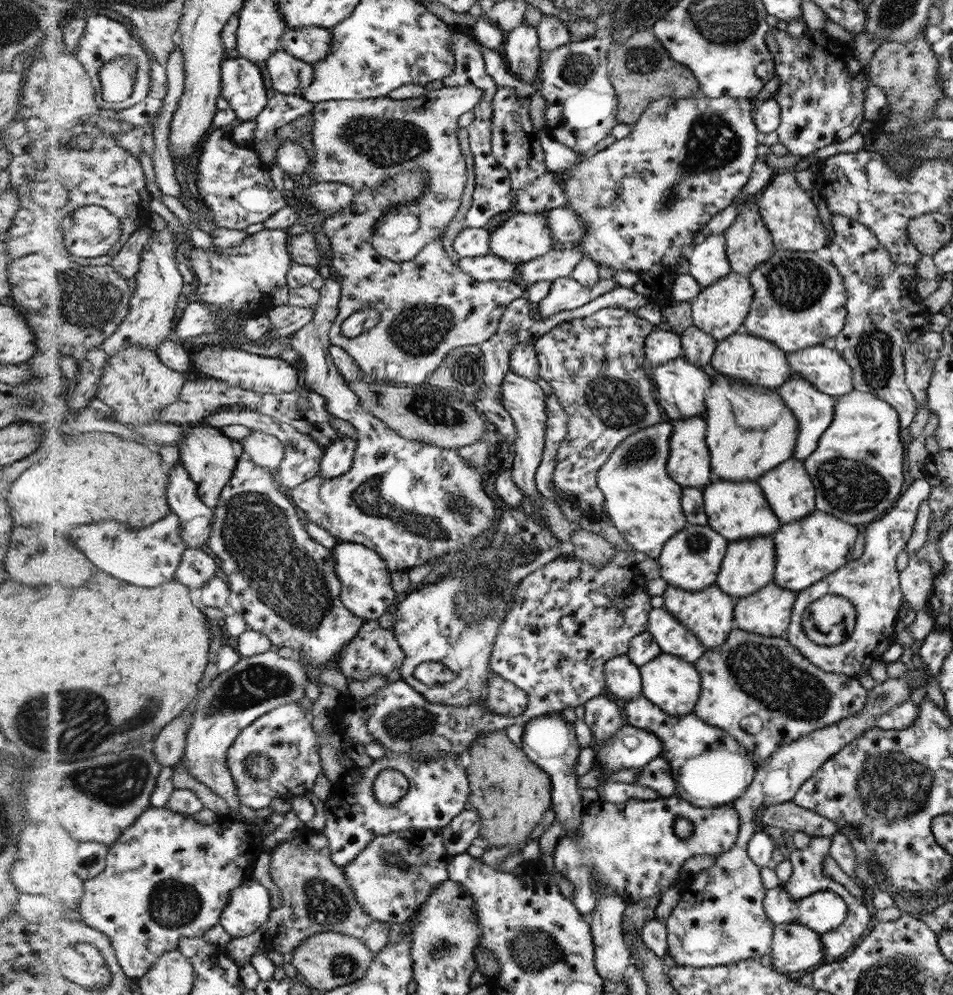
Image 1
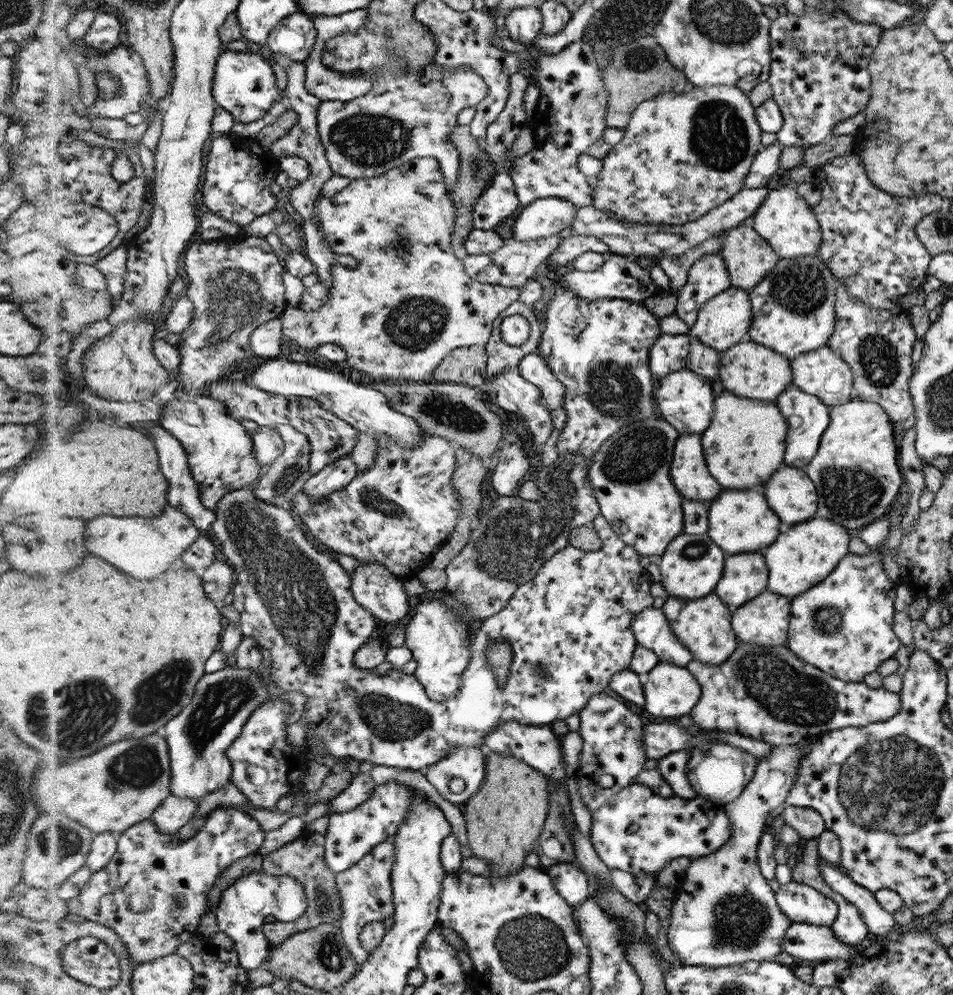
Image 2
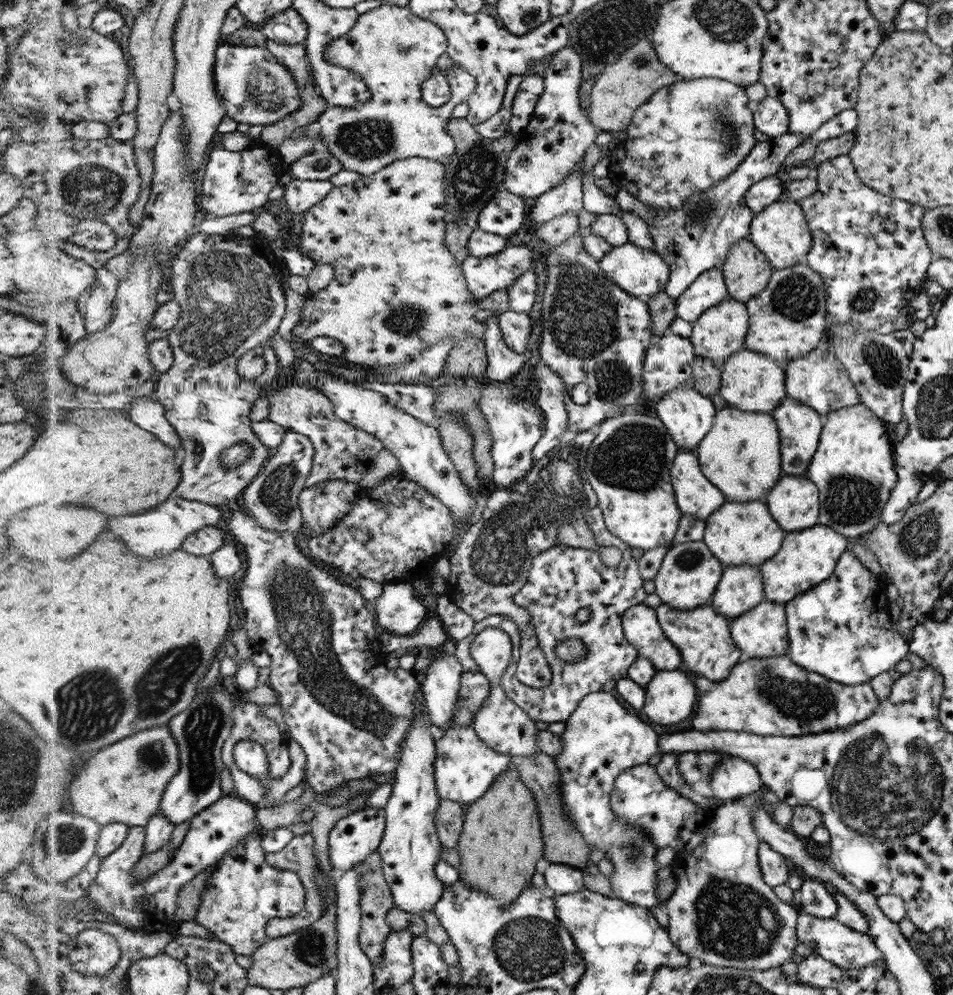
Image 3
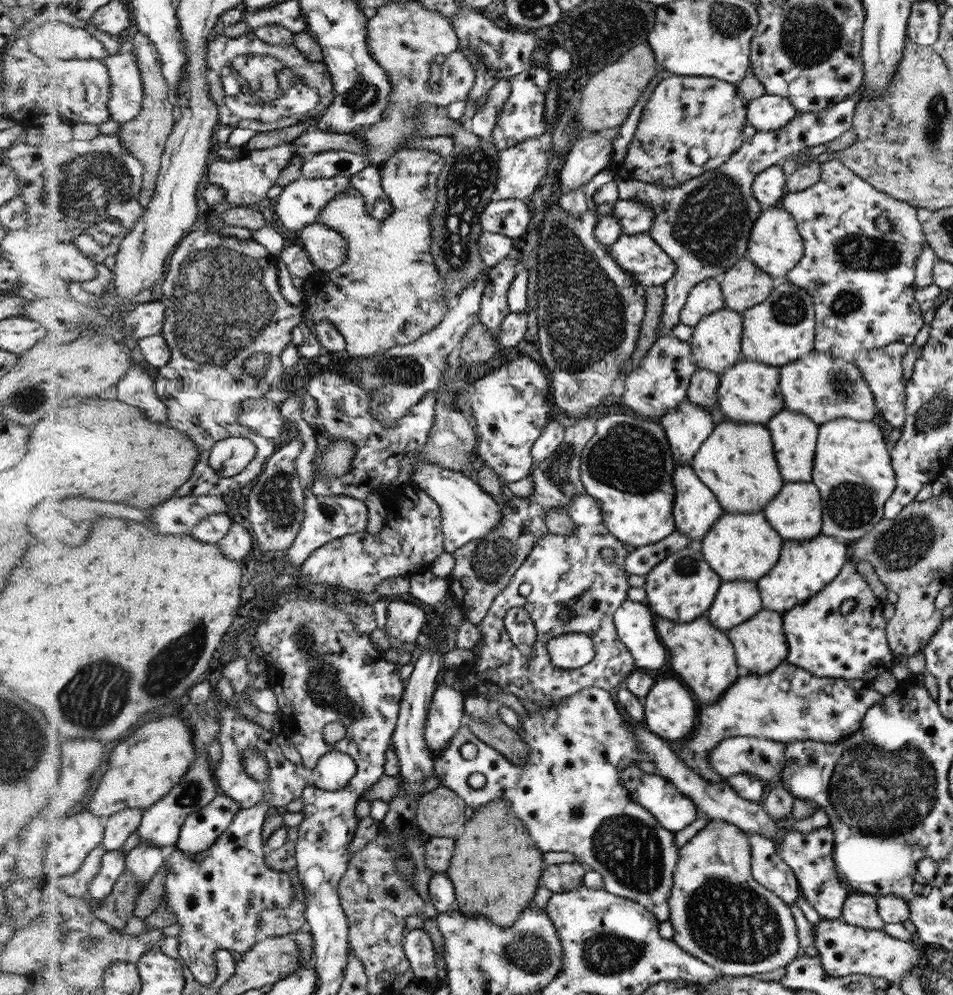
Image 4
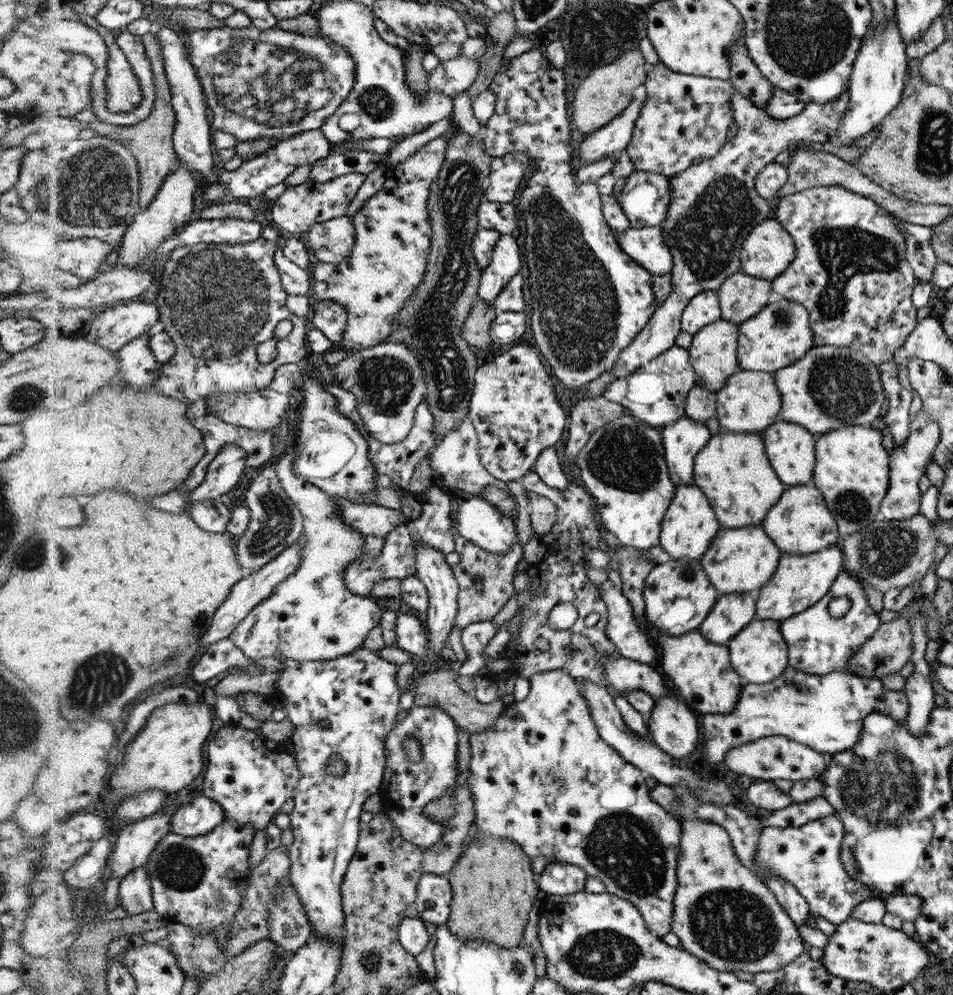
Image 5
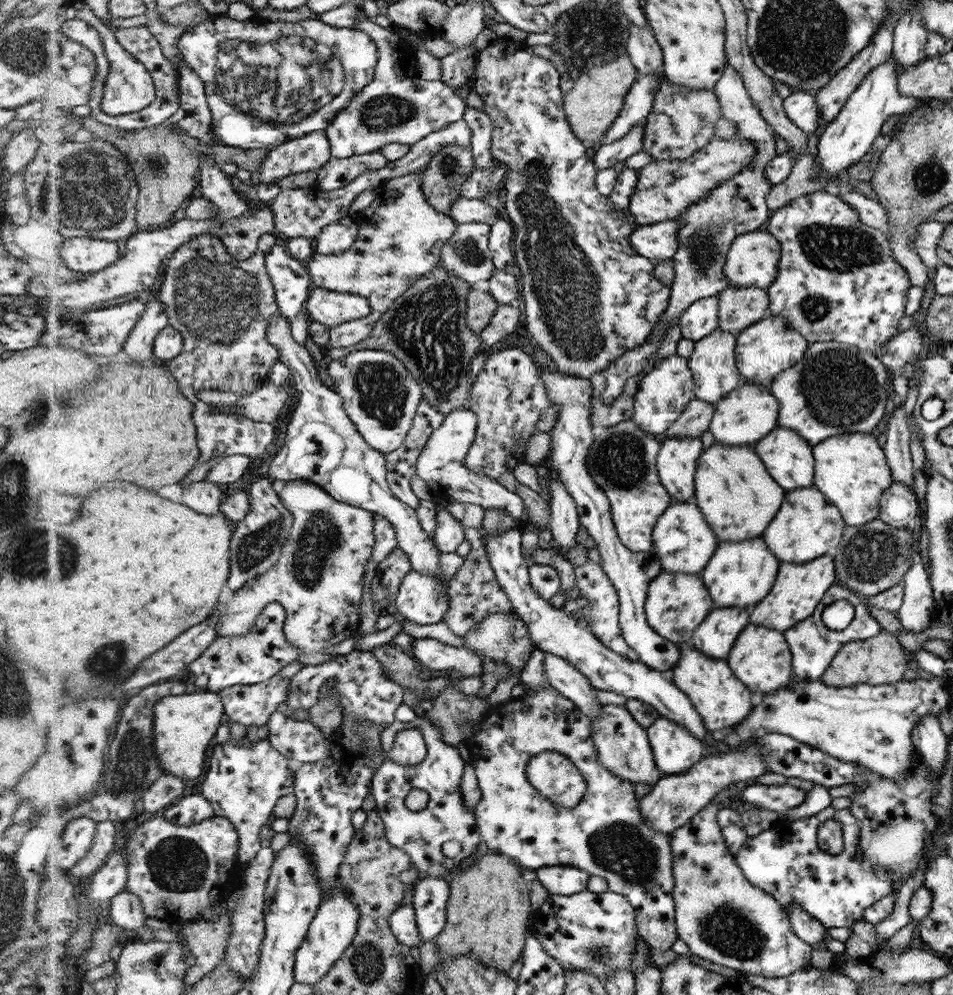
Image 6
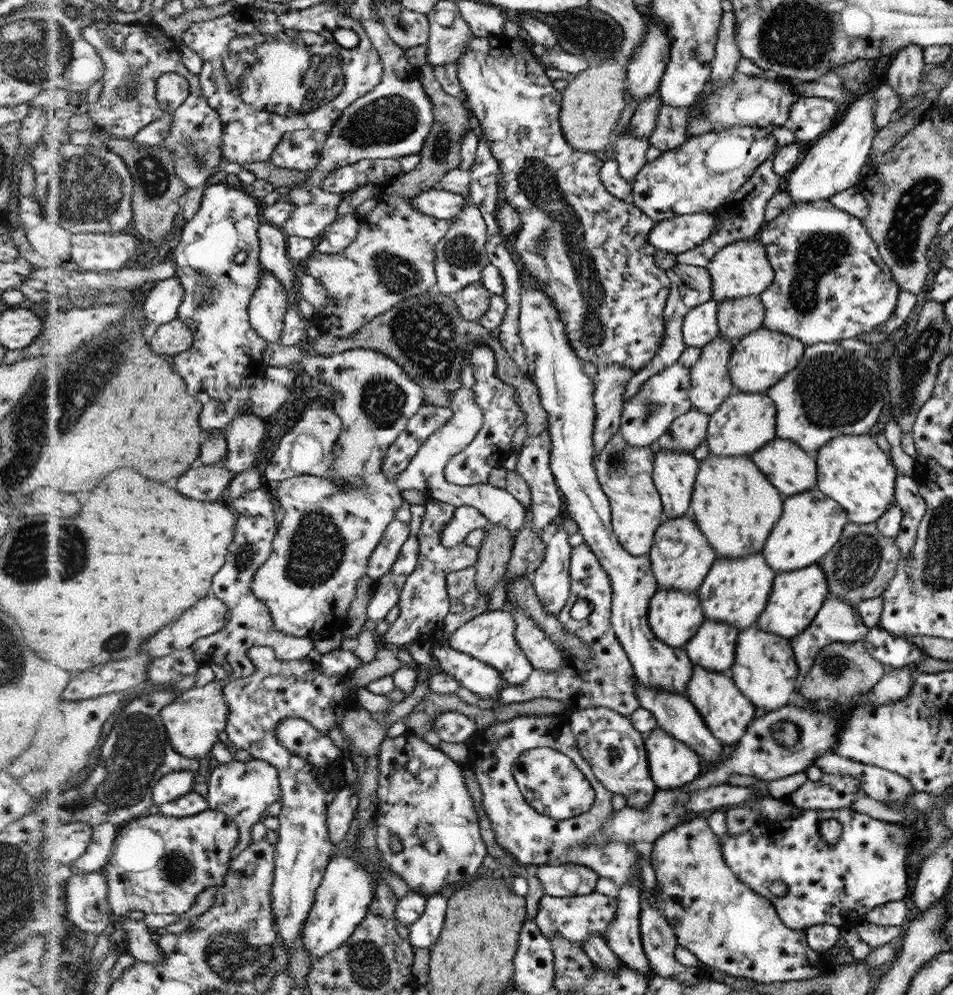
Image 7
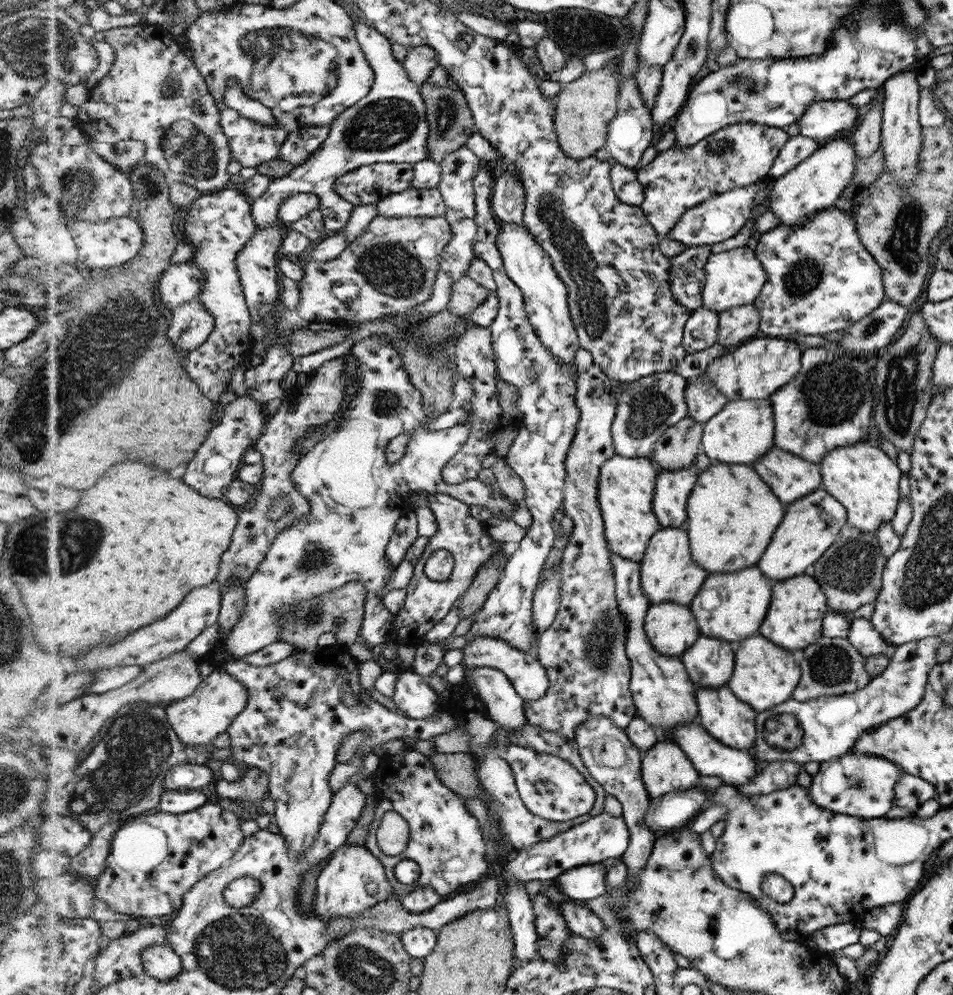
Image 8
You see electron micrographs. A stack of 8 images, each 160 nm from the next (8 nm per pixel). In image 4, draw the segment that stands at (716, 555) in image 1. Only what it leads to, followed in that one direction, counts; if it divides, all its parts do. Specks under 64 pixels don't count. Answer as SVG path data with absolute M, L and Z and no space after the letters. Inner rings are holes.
M692 543L688 547L674 552L659 562L647 575L645 590L648 605L653 606L653 612L661 617L677 623L695 621L706 615L722 588L722 579L707 559L704 558L702 546Z

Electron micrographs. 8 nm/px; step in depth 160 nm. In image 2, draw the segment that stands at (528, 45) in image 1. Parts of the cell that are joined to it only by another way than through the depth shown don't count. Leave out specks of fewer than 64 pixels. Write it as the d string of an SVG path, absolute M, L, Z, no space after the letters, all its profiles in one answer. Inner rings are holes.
M538 6L513 8L505 16L505 31L514 41L530 45L541 34L542 13Z

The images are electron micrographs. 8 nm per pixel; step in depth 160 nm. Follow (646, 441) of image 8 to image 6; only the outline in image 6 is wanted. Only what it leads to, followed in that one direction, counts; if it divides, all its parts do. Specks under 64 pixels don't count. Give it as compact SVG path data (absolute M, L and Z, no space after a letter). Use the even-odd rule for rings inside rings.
M676 354L658 361L657 365L639 381L635 400L632 401L634 402L632 422L646 434L657 434L662 437L675 425L676 420L687 409L687 405L695 400L693 386L693 374L686 357Z

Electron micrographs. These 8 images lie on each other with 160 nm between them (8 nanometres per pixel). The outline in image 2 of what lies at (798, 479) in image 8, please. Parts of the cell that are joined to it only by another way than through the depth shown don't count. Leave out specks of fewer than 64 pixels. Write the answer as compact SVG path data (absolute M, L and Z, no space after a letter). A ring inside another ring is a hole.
M794 384L775 404L778 405L778 410L784 416L788 426L786 457L783 462L796 468L810 464L812 458L815 458L818 453L823 434L831 423L830 407L815 395L799 390L799 387Z

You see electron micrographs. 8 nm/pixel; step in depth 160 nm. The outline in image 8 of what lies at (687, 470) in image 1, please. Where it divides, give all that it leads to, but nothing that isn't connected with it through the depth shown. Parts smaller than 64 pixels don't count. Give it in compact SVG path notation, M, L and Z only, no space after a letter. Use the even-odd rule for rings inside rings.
M683 526L678 528L662 528L651 538L647 552L640 561L642 566L642 581L644 594L650 599L650 604L673 602L690 606L694 596L698 596L702 582L710 576L704 567L698 566L692 558L691 543Z

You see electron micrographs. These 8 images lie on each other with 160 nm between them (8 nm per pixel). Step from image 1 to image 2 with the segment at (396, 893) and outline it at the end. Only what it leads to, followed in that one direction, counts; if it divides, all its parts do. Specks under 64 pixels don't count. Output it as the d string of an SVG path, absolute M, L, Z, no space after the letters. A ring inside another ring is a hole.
M388 838L376 845L358 865L352 866L335 878L343 904L343 917L338 922L338 926L342 931L347 950L351 952L359 970L370 956L368 952L364 951L360 940L360 933L363 932L364 926L370 922L384 921L385 918L395 913L394 887L391 878L395 865L395 852L396 847L392 838Z

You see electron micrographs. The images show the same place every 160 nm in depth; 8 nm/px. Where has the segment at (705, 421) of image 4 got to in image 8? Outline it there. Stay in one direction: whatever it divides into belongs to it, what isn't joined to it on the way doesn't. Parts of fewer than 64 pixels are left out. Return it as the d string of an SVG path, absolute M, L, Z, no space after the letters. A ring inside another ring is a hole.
M690 467L678 470L662 469L657 478L655 492L655 516L662 528L678 528L687 523L687 502L698 475Z

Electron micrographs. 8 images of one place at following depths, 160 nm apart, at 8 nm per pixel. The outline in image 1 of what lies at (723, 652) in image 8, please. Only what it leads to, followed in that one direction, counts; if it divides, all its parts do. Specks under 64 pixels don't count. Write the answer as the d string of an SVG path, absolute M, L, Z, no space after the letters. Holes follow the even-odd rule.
M773 536L745 538L731 542L727 554L723 558L716 584L729 595L736 598L750 597L751 594L763 589L775 578L776 551Z

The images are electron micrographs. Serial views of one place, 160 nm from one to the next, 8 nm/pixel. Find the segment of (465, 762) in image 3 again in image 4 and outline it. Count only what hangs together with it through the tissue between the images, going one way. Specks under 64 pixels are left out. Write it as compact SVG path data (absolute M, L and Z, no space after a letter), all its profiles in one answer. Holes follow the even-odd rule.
M587 687L586 689L582 689L580 692L565 698L562 702L553 704L553 706L538 707L540 707L540 711L534 713L534 715L527 713L527 715L523 717L519 716L521 728L516 730L516 732L518 732L530 749L529 758L527 758L525 762L512 762L506 755L500 754L498 750L492 748L490 744L482 742L478 736L475 735L475 732L471 731L468 726L463 723L456 731L455 736L451 738L450 744L448 744L446 750L439 756L438 760L435 761L435 774L438 775L441 782L439 786L453 790L467 804L469 812L479 810L481 806L487 805L489 802L495 801L496 799L509 800L513 808L513 813L525 824L528 834L532 835L532 840L541 851L545 853L554 851L571 852L578 857L578 865L582 868L592 872L598 872L598 875L601 876L603 881L603 890L618 895L621 898L630 899L632 902L637 902L640 906L646 907L648 911L651 911L652 914L659 919L660 923L670 920L671 906L669 904L669 899L671 898L671 892L674 888L674 873L678 869L679 847L676 845L676 833L664 827L650 810L640 803L635 802L634 799L631 798L631 794L627 791L627 787L623 786L622 773L618 772L618 764L620 764L622 760L632 760L632 762L647 760L647 756L641 751L639 738L631 731L633 730L631 724L620 716L620 712L618 712L618 708L616 708L612 696L610 696L606 690L598 687ZM464 744L474 744L474 746L478 748L478 753L474 759L467 760L460 755L460 746L464 746ZM474 772L480 772L480 774L484 774L486 777L486 783L483 787L476 789L468 783L470 774L474 774Z

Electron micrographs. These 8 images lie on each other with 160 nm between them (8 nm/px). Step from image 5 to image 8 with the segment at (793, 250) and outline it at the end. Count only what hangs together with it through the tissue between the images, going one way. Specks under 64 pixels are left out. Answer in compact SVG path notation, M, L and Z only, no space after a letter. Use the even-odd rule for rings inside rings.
M747 246L711 254L704 265L704 270L705 285L702 289L702 304L704 308L716 311L717 314L723 313L726 309L753 304L767 282L767 271L764 270L763 263L759 261L755 251Z

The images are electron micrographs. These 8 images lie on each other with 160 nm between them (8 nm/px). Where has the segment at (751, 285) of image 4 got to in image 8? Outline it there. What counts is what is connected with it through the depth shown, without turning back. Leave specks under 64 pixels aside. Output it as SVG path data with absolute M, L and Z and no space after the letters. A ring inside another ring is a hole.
M752 305L737 306L734 309L726 309L719 315L718 344L740 344L754 336L754 332L760 328L762 315Z

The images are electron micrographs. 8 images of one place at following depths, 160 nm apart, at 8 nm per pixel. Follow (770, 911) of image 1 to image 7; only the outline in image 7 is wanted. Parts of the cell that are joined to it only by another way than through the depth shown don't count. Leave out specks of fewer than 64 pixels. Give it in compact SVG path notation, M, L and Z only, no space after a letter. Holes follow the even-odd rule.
M850 807L836 810L803 809L796 818L766 820L742 834L727 834L720 838L723 857L735 875L758 895L766 898L787 927L803 931L820 924L830 924L838 929L857 926L860 916L866 916L870 910L887 905L888 902L904 901L904 894L908 892L906 858L910 852L916 852L919 843L912 827L905 828L901 823L880 821ZM826 819L836 819L842 824L842 834L836 844L827 844L821 837L819 826ZM774 882L788 886L788 894L782 898L771 894L771 884Z

